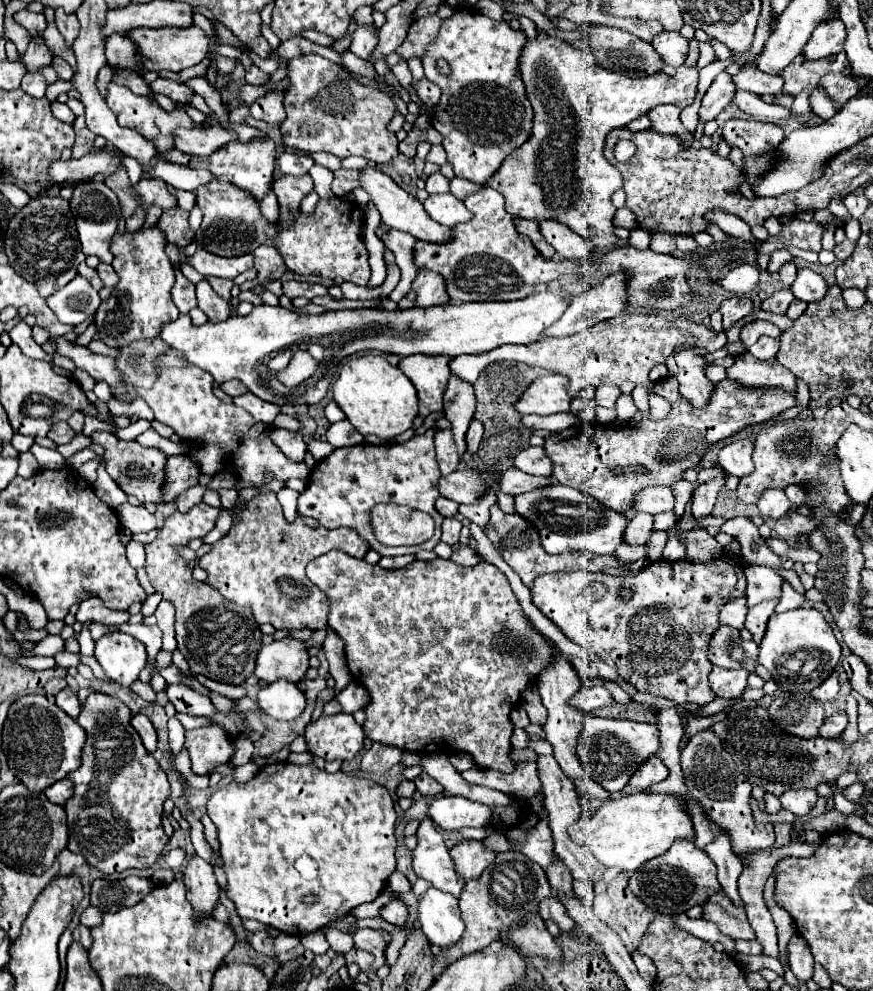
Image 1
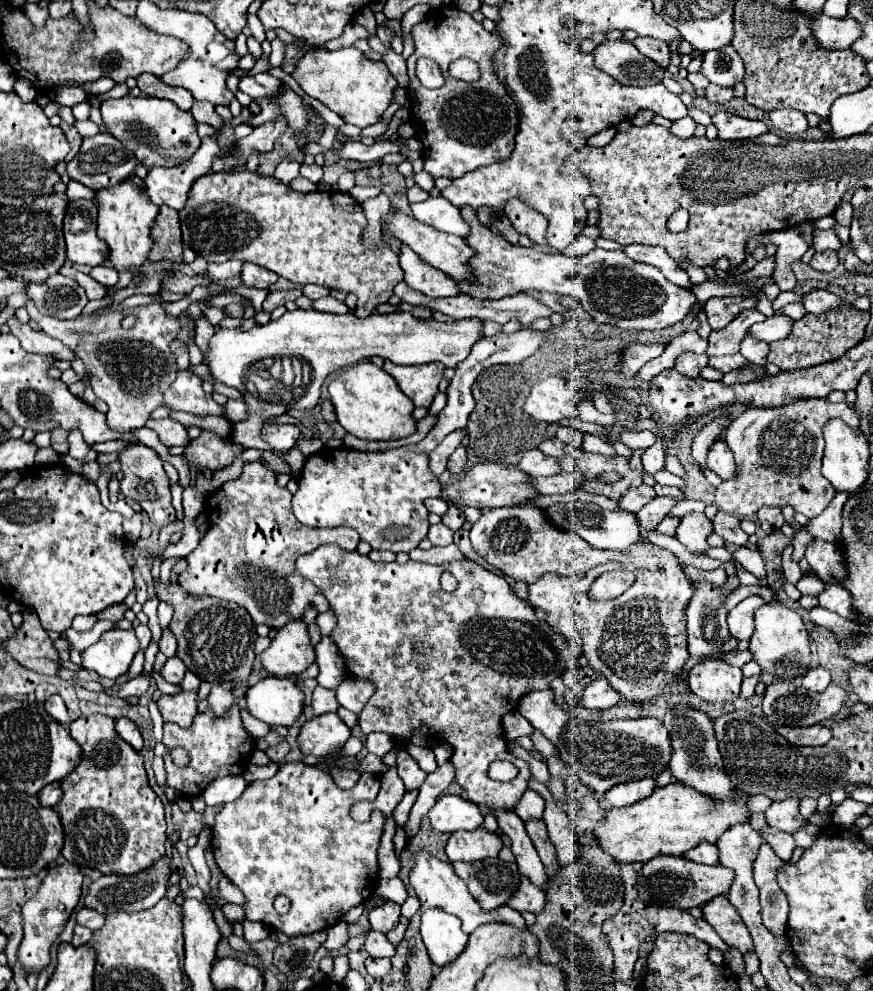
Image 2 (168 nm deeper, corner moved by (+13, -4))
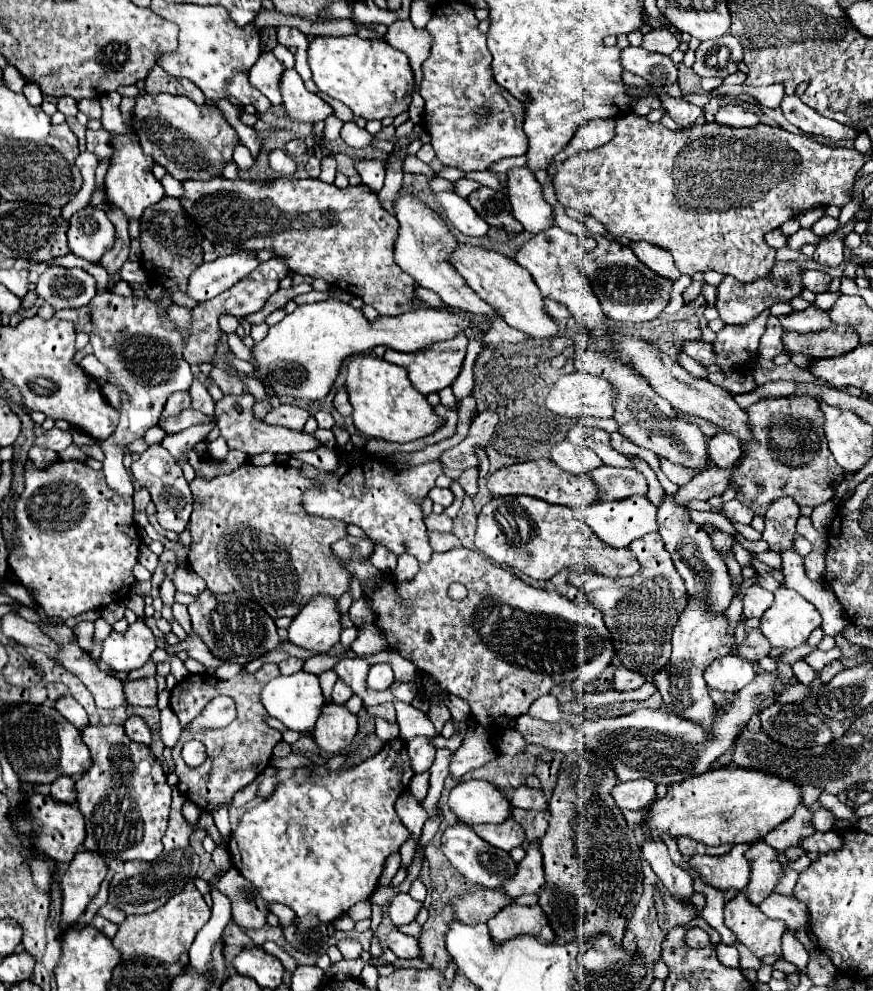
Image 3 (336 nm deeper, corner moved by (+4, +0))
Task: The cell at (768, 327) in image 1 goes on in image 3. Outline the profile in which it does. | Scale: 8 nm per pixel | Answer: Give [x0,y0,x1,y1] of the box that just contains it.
[777,305,831,333]

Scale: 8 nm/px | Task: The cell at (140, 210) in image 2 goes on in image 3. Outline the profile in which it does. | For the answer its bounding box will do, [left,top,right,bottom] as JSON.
[105,135,165,219]

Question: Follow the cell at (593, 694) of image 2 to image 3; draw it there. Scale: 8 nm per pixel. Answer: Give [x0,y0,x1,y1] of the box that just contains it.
[611,667,647,691]

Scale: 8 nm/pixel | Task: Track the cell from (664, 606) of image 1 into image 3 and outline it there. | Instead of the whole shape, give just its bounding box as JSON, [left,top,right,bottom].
[567,533,687,677]

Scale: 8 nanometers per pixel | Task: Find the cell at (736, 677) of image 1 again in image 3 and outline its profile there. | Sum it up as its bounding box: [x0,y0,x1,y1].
[705,655,755,693]

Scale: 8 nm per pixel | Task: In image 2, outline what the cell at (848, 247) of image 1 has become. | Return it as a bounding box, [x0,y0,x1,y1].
[810,251,838,271]

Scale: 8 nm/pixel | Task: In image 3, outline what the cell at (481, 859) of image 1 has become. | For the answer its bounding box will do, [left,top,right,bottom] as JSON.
[473,819,525,851]

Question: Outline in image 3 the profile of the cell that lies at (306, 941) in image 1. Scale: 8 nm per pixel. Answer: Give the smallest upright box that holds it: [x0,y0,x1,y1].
[267,903,295,929]

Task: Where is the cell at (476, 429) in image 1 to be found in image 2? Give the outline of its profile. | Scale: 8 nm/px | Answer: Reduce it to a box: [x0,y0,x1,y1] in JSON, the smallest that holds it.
[448,447,466,477]

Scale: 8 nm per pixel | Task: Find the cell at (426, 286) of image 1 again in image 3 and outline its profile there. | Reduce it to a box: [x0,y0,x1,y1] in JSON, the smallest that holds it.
[395,195,495,315]

